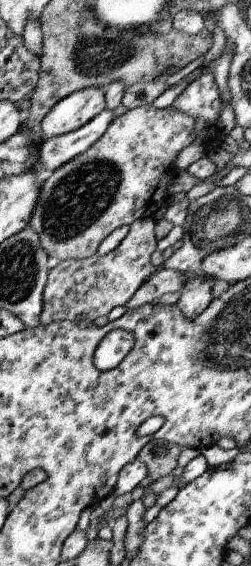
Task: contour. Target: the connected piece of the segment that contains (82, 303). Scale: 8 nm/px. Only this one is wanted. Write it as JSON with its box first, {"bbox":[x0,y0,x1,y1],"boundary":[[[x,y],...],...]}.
{"bbox":[41,218,157,325],"boundary":[[[151,218],[138,219],[130,225],[129,232],[120,244],[106,255],[93,254],[80,260],[55,262],[42,299],[41,325],[61,320],[93,322],[100,315],[107,315],[114,307],[125,306],[141,289],[145,279],[149,279],[155,271],[149,261],[157,247],[153,227],[155,223]]]}

